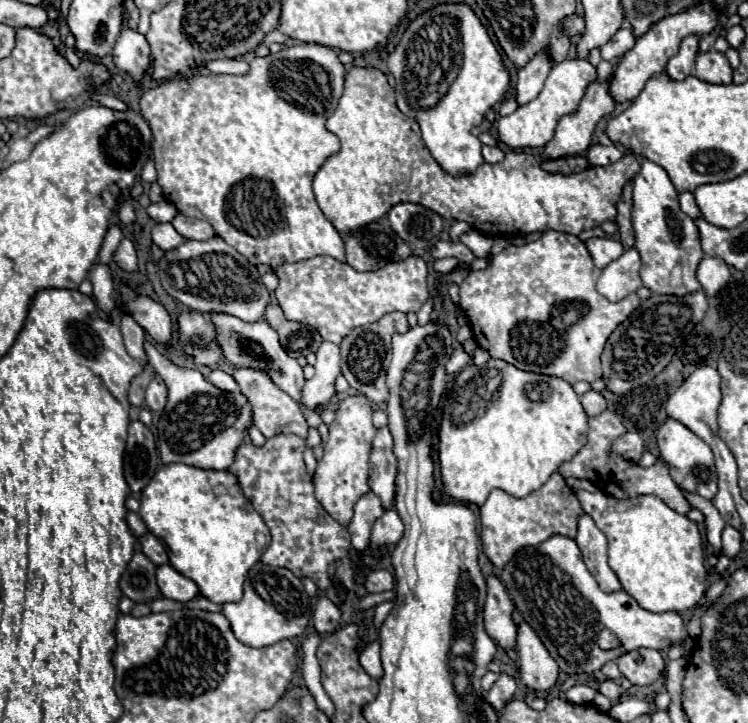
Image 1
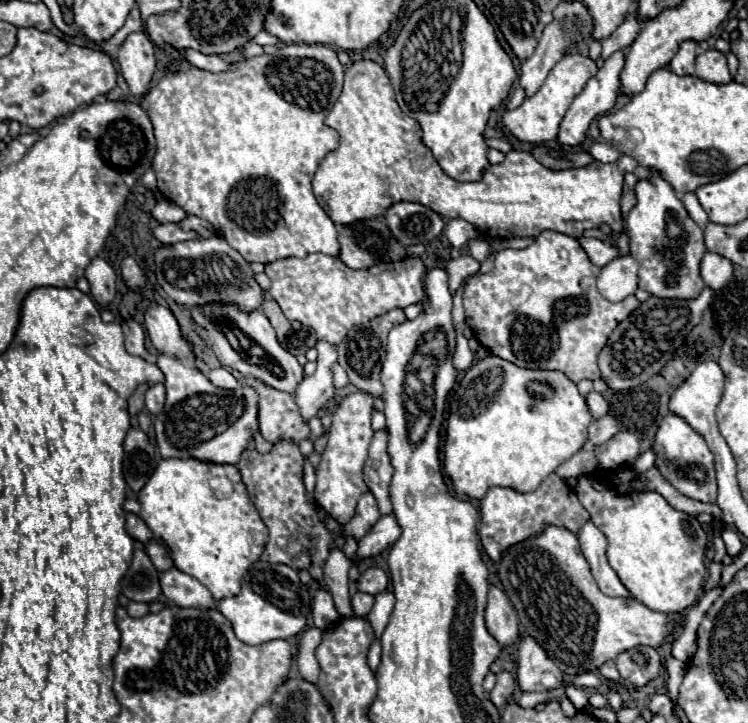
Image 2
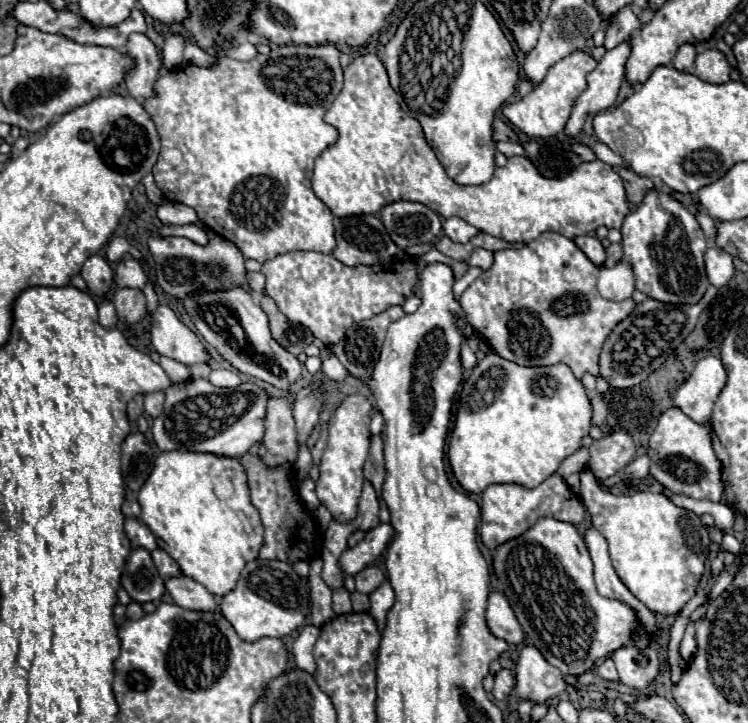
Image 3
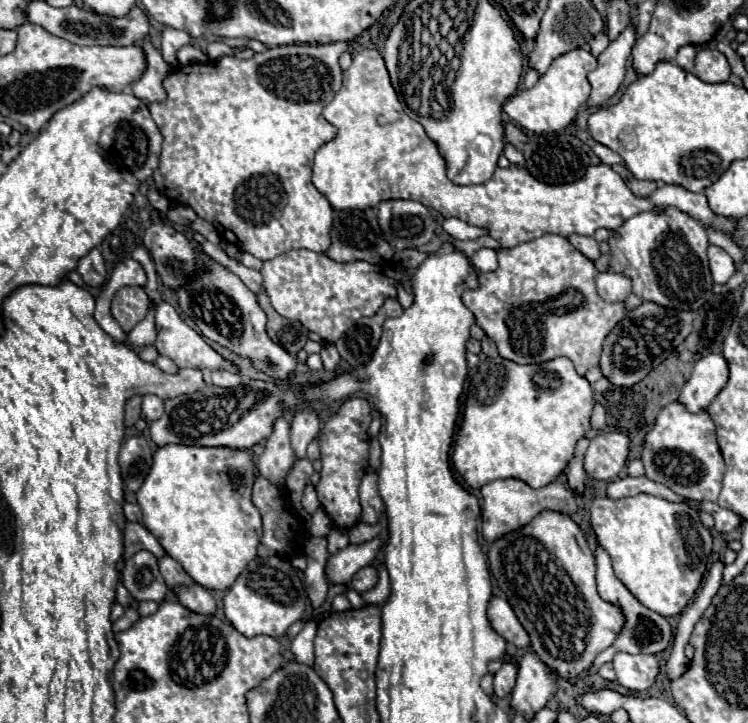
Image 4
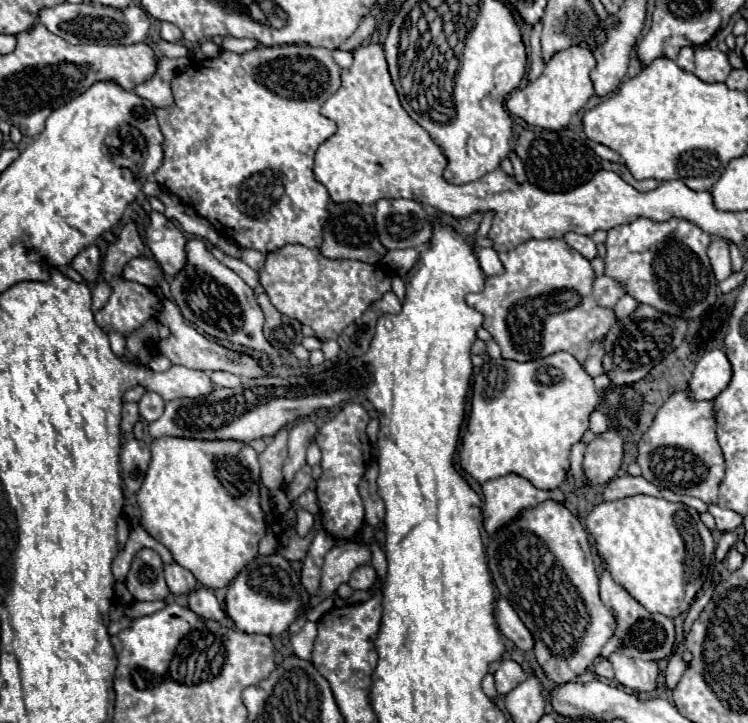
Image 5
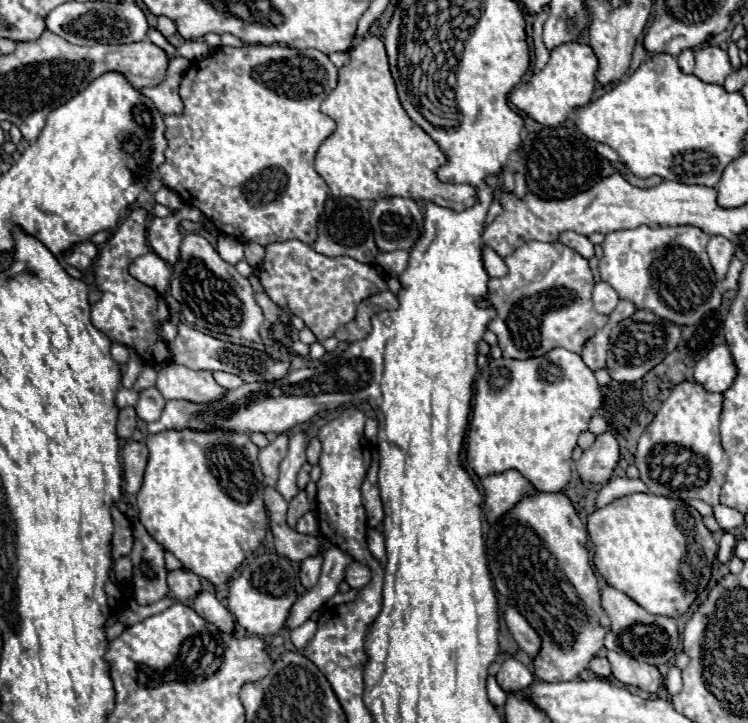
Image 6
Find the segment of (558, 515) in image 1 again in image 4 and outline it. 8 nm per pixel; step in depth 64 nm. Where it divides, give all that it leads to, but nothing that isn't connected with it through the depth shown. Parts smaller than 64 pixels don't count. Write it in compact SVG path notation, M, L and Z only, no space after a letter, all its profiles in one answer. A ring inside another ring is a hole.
M494 480L482 486L482 536L486 542L494 542L526 524L530 524L540 512L554 510L566 516L572 516L578 510L574 492L560 480L554 480L542 488L530 488L522 480Z

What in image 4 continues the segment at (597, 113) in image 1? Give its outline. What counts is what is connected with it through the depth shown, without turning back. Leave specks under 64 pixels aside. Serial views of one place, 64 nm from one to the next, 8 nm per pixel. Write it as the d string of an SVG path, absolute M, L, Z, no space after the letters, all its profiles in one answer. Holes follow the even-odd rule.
M634 26L626 28L600 56L598 56L598 68L588 74L588 82L592 86L592 92L586 100L586 106L602 106L606 104L620 88L626 64L630 58L634 46Z

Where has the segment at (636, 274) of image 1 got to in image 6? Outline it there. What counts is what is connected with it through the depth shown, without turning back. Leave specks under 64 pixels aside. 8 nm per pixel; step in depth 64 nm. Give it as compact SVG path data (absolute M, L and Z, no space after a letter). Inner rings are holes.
M604 280L596 282L594 284L594 292L592 292L592 298L594 298L594 308L600 312L600 314L610 314L616 304L618 304L618 292Z

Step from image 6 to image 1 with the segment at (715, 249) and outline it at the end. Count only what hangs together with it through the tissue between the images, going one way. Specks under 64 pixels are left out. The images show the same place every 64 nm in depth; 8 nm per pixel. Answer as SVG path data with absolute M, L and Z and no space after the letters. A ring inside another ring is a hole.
M702 258L696 278L702 284L702 290L706 292L706 296L716 296L720 292L720 288L726 286L726 282L730 278L730 268L728 268L728 264L724 264L724 260Z

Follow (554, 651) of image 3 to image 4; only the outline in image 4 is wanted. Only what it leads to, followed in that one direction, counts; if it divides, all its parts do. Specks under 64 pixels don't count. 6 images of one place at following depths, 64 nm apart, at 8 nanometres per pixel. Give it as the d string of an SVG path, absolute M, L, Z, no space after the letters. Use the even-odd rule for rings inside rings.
M542 512L528 526L524 526L516 532L510 532L508 536L490 544L488 562L490 562L492 576L496 578L498 586L506 594L520 624L530 634L532 650L560 678L582 676L590 668L592 660L602 650L612 646L616 636L622 632L624 620L626 620L624 612L620 610L620 606L610 604L598 596L596 582L594 582L594 574L596 574L594 554L582 534L582 530L570 516L564 516L558 512Z

